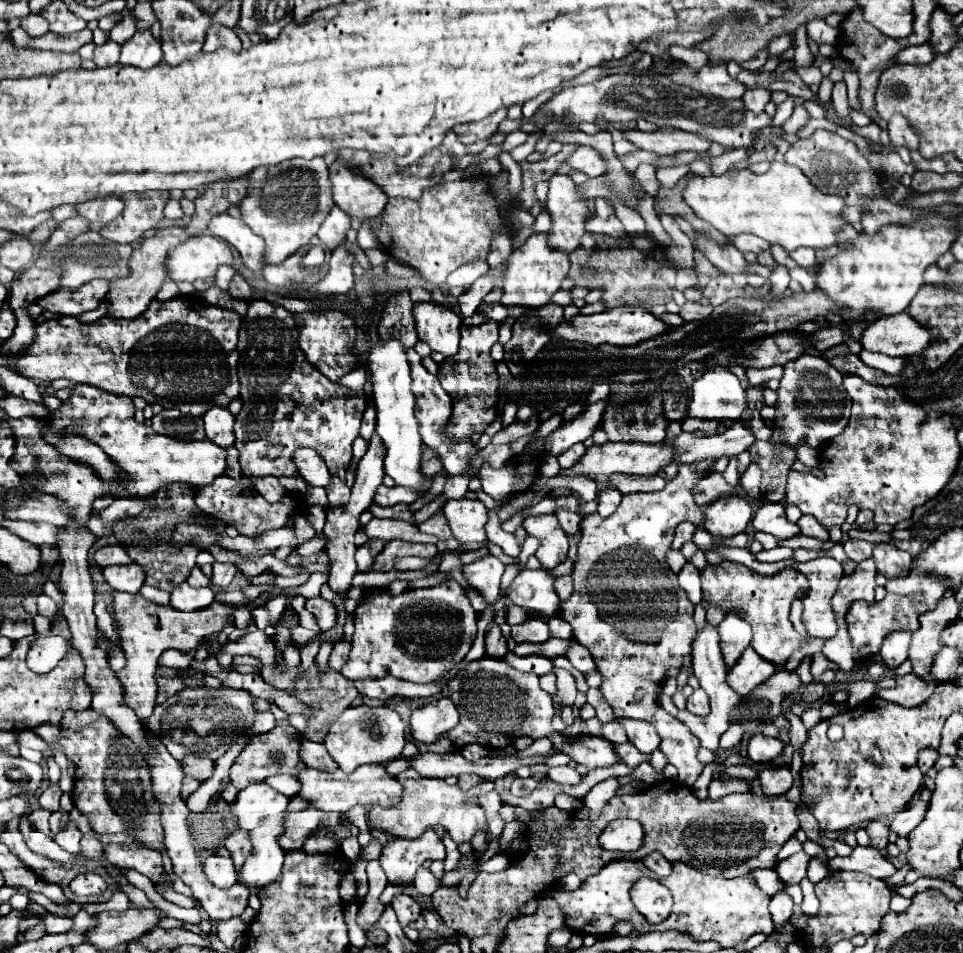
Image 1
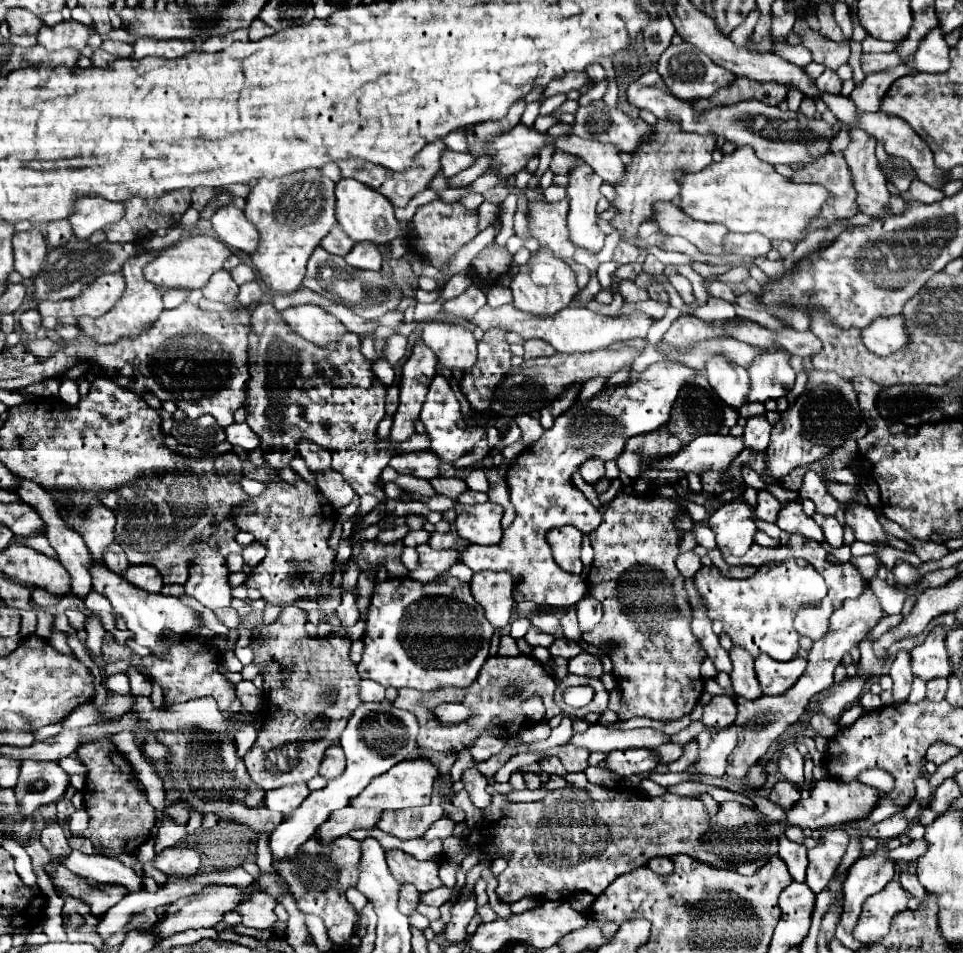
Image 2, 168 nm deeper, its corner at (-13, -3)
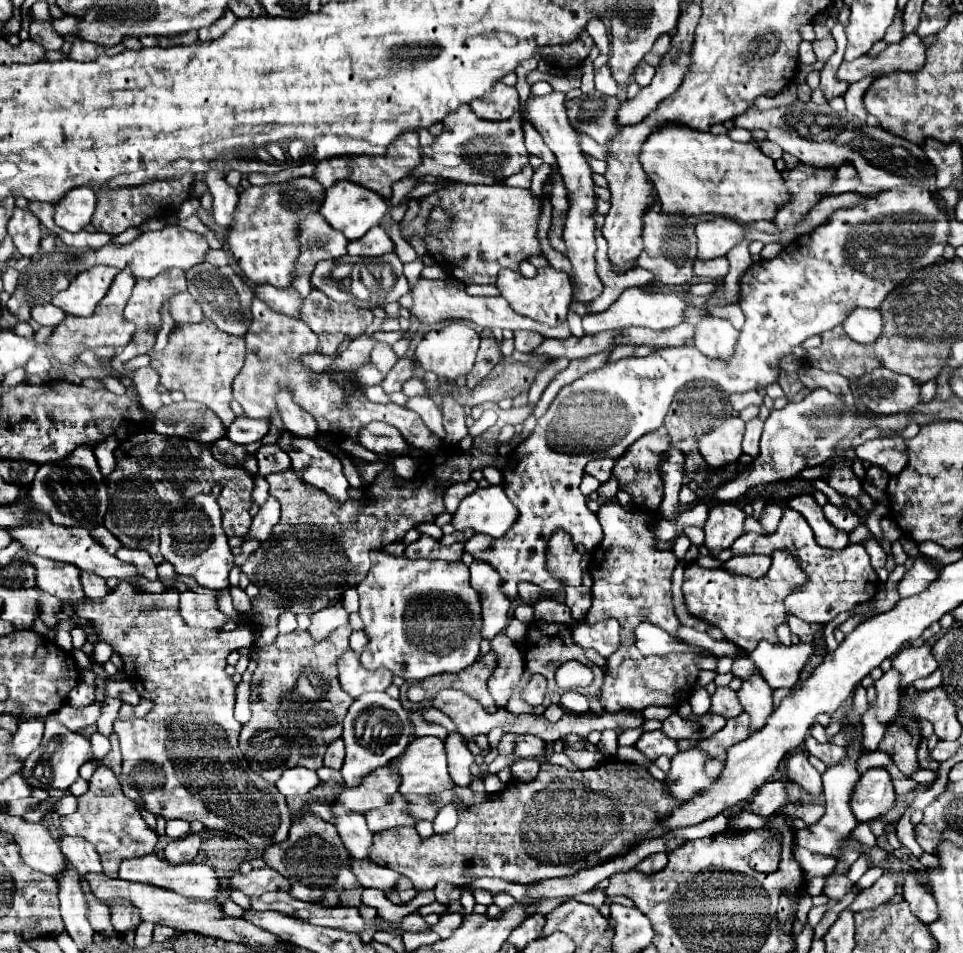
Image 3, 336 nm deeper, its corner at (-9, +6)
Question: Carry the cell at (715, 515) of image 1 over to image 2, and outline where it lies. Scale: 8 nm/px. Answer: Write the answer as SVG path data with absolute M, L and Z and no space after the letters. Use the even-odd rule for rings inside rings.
M729 501L721 505L707 521L713 529L717 547L727 549L733 555L743 555L753 543L757 533L753 507L745 501Z

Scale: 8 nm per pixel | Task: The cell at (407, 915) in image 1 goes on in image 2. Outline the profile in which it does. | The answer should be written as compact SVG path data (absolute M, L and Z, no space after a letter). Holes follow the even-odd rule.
M401 885L401 891L399 891L399 911L403 915L413 915L419 905L421 905L419 891L413 885Z

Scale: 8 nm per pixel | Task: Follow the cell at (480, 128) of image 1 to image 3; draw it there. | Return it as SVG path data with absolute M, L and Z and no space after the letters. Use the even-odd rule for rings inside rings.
M499 82L483 100L473 100L471 108L483 120L509 120L519 110L519 94L515 88Z

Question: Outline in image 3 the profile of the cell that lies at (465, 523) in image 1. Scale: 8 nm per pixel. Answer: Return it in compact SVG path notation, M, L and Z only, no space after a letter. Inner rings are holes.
M487 486L487 488L477 488L473 494L461 500L459 508L453 514L451 524L455 526L455 530L473 528L475 532L489 534L495 538L503 536L507 528L511 528L511 524L517 520L517 516L519 512L511 504L511 500L507 500L503 486Z

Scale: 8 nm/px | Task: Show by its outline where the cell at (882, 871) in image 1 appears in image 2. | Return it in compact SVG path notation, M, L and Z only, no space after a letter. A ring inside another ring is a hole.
M901 871L901 873L899 873L899 879L901 879L903 889L905 889L907 893L911 893L913 897L919 897L919 901L921 901L921 905L923 905L923 903L925 903L925 897L927 897L927 891L921 887L917 875L915 875L915 873L907 873L907 871Z

